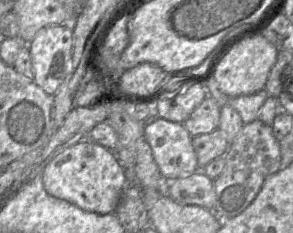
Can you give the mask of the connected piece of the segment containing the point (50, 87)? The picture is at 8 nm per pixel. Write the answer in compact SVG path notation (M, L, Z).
M71 24L40 29L28 45L34 82L48 95L58 91L71 71L73 28Z

